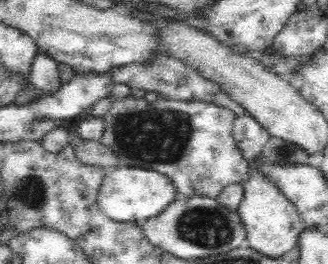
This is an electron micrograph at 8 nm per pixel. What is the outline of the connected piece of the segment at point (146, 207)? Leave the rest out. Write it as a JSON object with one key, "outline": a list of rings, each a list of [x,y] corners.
{"outline":[[[113,167],[106,171],[97,194],[100,210],[115,222],[130,222],[142,227],[149,218],[158,216],[174,202],[176,188],[164,173],[138,167]]]}

